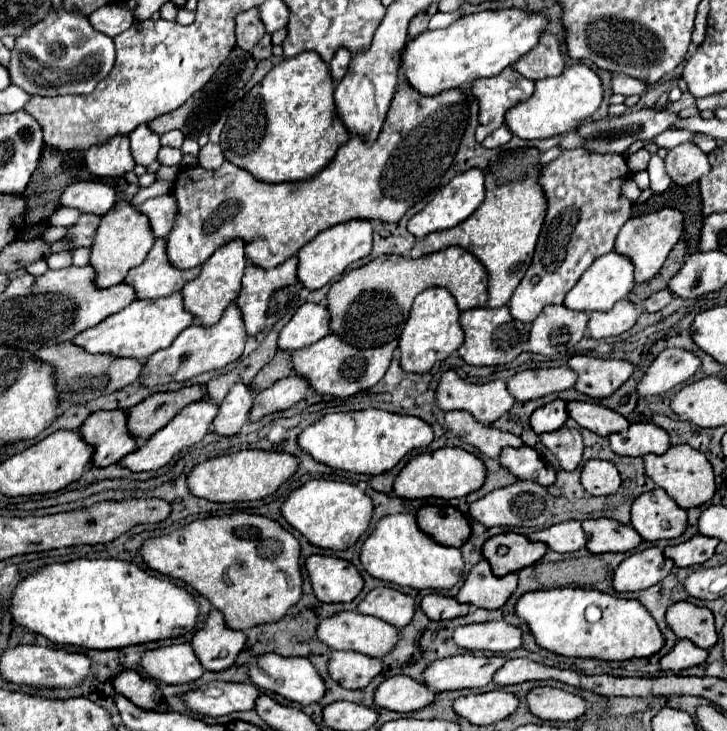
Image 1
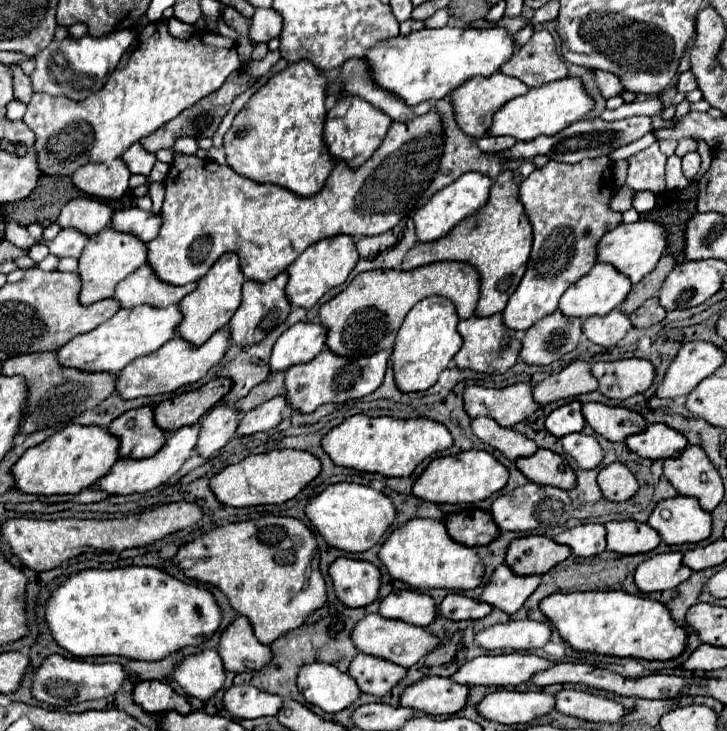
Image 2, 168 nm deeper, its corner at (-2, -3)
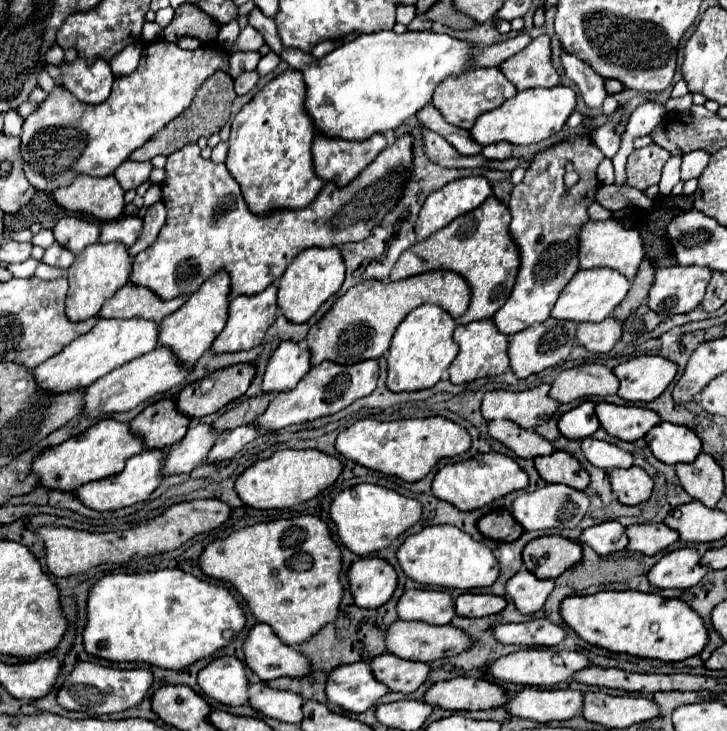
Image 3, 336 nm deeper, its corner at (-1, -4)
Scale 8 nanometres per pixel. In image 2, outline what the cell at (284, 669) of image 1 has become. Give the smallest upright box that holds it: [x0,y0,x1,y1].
[297,663,361,713]

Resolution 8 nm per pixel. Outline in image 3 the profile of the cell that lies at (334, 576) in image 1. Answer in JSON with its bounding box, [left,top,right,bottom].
[348,558,396,608]

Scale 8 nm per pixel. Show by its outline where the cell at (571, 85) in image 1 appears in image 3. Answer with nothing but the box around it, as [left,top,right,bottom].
[470,84,576,144]

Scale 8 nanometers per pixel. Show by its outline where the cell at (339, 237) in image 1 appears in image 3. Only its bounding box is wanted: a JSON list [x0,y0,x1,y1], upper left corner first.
[278,248,346,322]

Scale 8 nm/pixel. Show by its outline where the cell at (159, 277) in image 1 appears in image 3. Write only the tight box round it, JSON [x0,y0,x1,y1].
[100,282,186,320]

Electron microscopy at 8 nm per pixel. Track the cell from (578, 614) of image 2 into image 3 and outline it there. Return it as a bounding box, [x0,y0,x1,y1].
[560,590,708,662]

